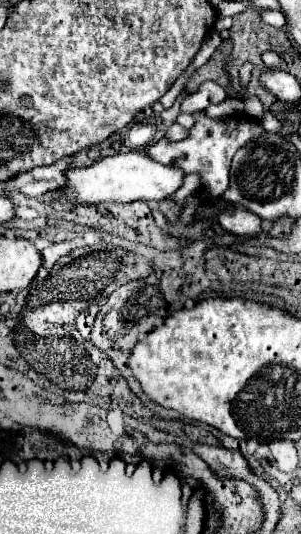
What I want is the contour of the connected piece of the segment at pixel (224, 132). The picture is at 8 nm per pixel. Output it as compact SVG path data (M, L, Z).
M202 111L194 113L196 125L190 129L188 137L178 143L168 143L166 139L160 139L156 145L152 145L146 153L164 165L174 165L182 167L186 173L200 173L202 185L208 187L210 197L222 195L228 187L228 171L230 171L230 161L234 153L244 147L250 139L256 139L258 135L264 133L264 129L248 119L248 117L228 117L228 119L210 119Z

